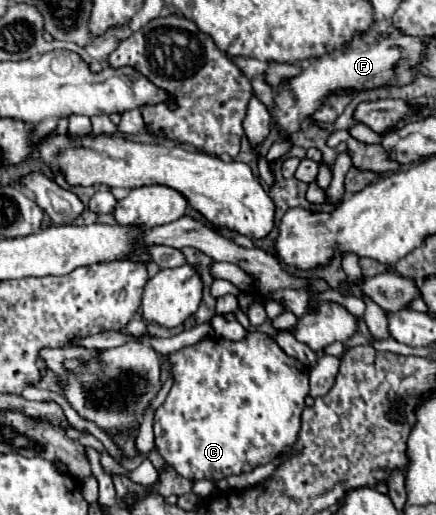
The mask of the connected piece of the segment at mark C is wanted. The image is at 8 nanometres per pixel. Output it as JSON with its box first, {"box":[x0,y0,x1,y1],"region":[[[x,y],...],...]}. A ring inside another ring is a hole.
{"box":[154,332,308,482],"region":[[[248,332],[248,336],[238,342],[206,338],[180,348],[170,354],[170,374],[174,382],[166,402],[154,414],[154,436],[158,454],[174,466],[180,476],[192,482],[222,480],[268,464],[294,444],[304,398],[308,396],[308,370],[296,358],[290,358],[268,334]]]}

